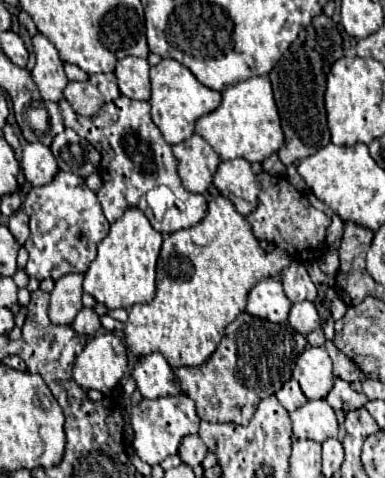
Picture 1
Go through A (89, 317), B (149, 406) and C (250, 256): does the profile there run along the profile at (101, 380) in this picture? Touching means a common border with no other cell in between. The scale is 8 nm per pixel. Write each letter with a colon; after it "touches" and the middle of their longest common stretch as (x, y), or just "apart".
A: touches (96, 332)
B: apart
C: touches (124, 342)

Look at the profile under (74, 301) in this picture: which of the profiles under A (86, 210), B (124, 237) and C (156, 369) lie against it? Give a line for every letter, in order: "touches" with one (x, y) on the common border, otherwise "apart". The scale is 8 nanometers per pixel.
A: touches (69, 273)
B: touches (82, 282)
C: apart

